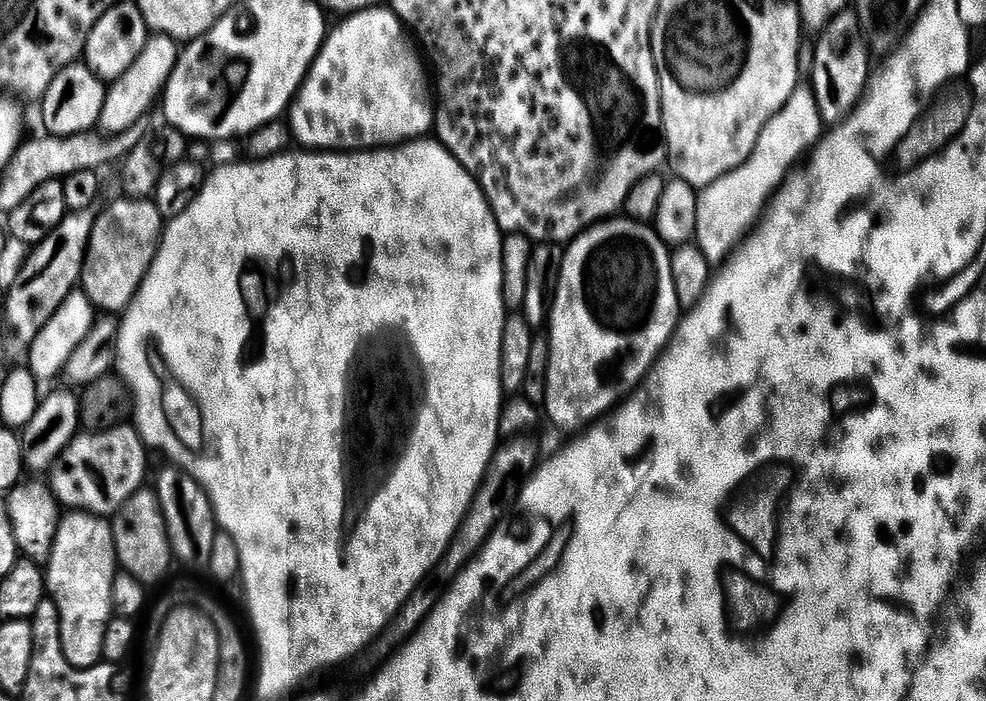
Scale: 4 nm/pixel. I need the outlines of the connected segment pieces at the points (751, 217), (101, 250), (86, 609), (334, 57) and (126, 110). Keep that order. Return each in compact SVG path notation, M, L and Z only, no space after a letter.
M798 86L794 90L794 94L790 94L786 106L782 106L782 110L778 110L778 114L774 114L774 118L770 118L770 122L766 122L766 126L758 138L758 146L754 146L754 154L750 154L750 158L746 158L746 162L742 162L742 166L738 166L738 170L718 178L718 182L714 182L697 195L698 222L696 223L694 243L702 250L702 254L706 254L709 264L713 266L723 264L733 249L752 231L760 217L763 216L764 209L768 207L768 201L780 189L780 185L819 144L825 128L826 125L823 118L820 117L814 90L811 86Z
M119 199L96 217L79 282L93 308L104 314L120 314L131 305L156 260L166 227L163 214L151 199Z
M69 511L60 517L60 525L56 527L56 537L49 552L52 553L48 556L48 564L46 563L46 592L58 606L62 654L66 654L66 662L70 666L92 668L104 660L104 639L108 622L114 616L112 587L118 571L118 561L112 525L107 519L94 516L90 512Z
M381 6L353 12L341 20L344 21L333 32L331 29L327 33L308 77L290 105L290 127L295 143L308 150L339 150L352 154L357 150L403 146L427 137L434 128L430 80L424 77L426 64L417 45L410 39L396 13Z
M149 35L146 46L142 54L122 74L122 78L111 81L107 85L104 93L104 105L98 125L99 131L109 135L117 136L119 132L130 130L130 126L141 123L145 118L144 115L152 108L152 103L161 99L164 88L168 84L170 74L174 74L174 66L178 62L181 49L177 41L171 40L168 36Z

